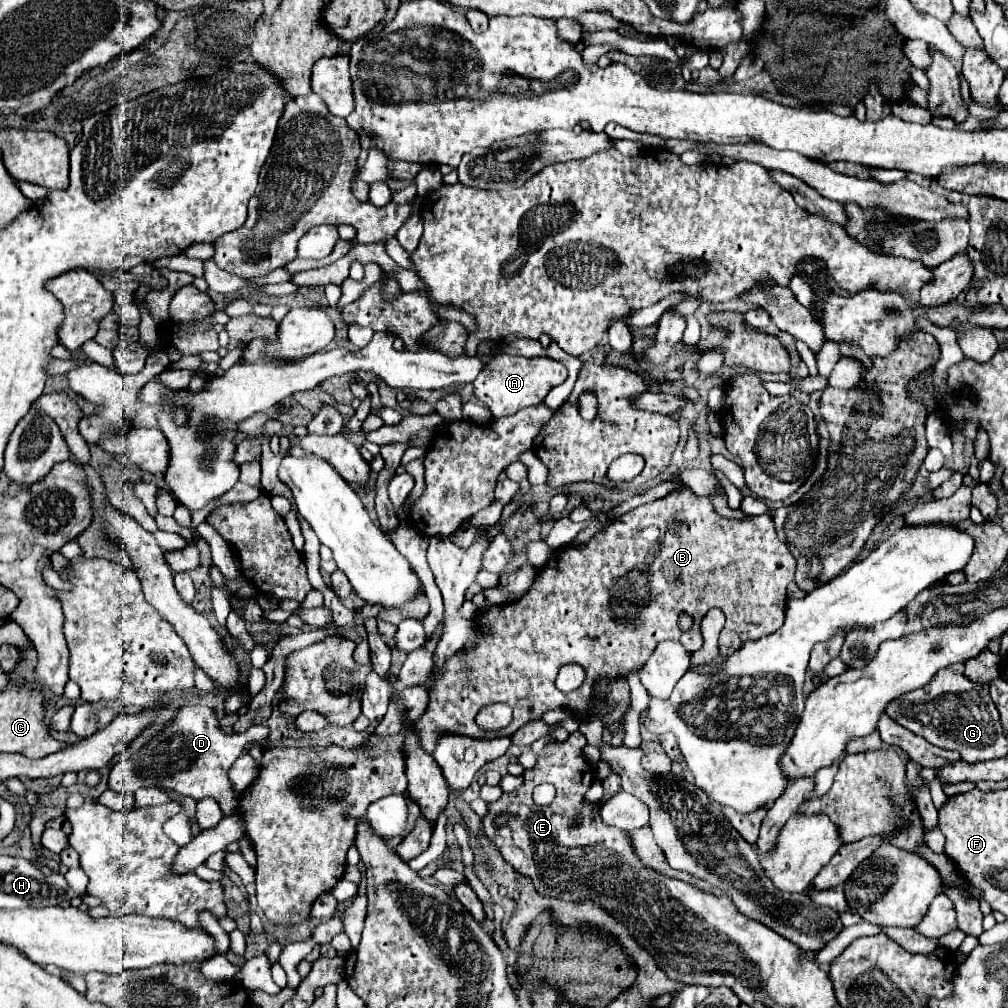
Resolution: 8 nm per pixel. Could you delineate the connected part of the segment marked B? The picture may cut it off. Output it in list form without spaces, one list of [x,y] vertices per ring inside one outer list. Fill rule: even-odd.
[[[683,489],[679,493],[671,493],[667,495],[665,499],[659,499],[659,501],[653,501],[653,503],[647,503],[647,505],[641,505],[637,509],[631,509],[629,513],[621,515],[619,519],[615,519],[601,535],[593,537],[589,543],[585,545],[565,545],[561,549],[555,549],[551,553],[551,559],[537,571],[535,575],[535,581],[533,585],[529,587],[529,591],[519,597],[517,601],[513,603],[503,603],[503,605],[493,605],[491,609],[483,609],[483,613],[479,613],[473,621],[475,621],[475,629],[479,631],[479,639],[475,643],[475,647],[471,649],[461,649],[457,651],[451,659],[445,661],[445,665],[439,669],[439,673],[435,673],[435,683],[429,687],[429,705],[425,709],[425,713],[421,715],[421,719],[417,719],[413,723],[415,727],[415,733],[419,735],[419,743],[421,747],[433,755],[435,753],[435,745],[439,741],[439,737],[443,735],[467,735],[467,737],[473,737],[473,739],[495,739],[495,737],[511,737],[523,723],[527,723],[529,719],[539,719],[545,711],[549,709],[567,709],[575,715],[577,721],[583,721],[585,717],[589,717],[597,705],[595,705],[595,697],[597,697],[597,691],[595,691],[595,685],[601,683],[601,679],[607,679],[607,681],[617,681],[617,679],[625,679],[629,673],[637,673],[643,669],[643,665],[647,663],[647,659],[651,657],[651,653],[655,651],[655,647],[661,643],[661,641],[681,641],[681,645],[689,651],[689,653],[695,653],[697,649],[701,649],[703,645],[703,639],[701,639],[701,633],[699,633],[699,623],[701,619],[705,617],[705,613],[713,607],[719,607],[727,621],[725,621],[725,627],[719,635],[719,651],[723,657],[729,657],[733,655],[737,649],[741,649],[741,645],[745,641],[753,641],[753,639],[759,639],[759,637],[765,637],[773,631],[777,631],[781,625],[783,625],[783,613],[785,613],[785,603],[787,603],[787,585],[794,581],[795,576],[795,557],[791,555],[791,551],[787,549],[787,545],[783,545],[783,541],[779,541],[777,533],[775,533],[775,525],[771,521],[769,515],[759,515],[759,517],[747,517],[747,519],[725,519],[721,515],[717,515],[709,503],[709,499],[705,497],[697,497],[693,495],[689,489]],[[681,613],[687,613],[693,617],[693,627],[689,631],[681,631],[679,629],[679,615]],[[567,663],[577,663],[577,665],[585,665],[585,685],[581,685],[577,691],[565,695],[561,693],[557,687],[555,687],[555,677],[559,673],[559,669]],[[487,703],[509,703],[509,707],[513,709],[513,721],[509,723],[509,727],[505,729],[499,729],[499,731],[485,731],[481,727],[477,727],[475,723],[475,715],[477,711],[487,705]]]

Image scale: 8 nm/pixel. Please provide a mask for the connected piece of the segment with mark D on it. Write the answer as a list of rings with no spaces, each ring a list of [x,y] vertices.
[[[181,705],[175,717],[163,725],[163,729],[151,737],[151,741],[131,755],[113,765],[109,773],[109,789],[117,793],[135,793],[143,787],[159,787],[175,791],[193,801],[213,797],[219,801],[219,807],[225,815],[235,813],[237,793],[231,789],[227,771],[233,761],[243,753],[247,743],[267,738],[268,729],[264,725],[253,725],[241,735],[227,735],[219,727],[219,719],[205,705]]]

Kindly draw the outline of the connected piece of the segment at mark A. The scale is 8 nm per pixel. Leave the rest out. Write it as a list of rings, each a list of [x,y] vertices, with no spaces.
[[[501,355],[501,359],[497,361],[497,371],[494,371],[494,359],[490,360],[485,365],[485,369],[479,373],[479,377],[473,381],[473,387],[475,387],[475,397],[491,409],[493,417],[507,417],[525,407],[543,403],[545,395],[565,379],[567,379],[567,369],[551,357],[525,359],[525,357]]]

